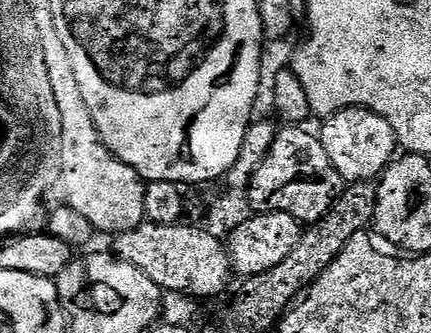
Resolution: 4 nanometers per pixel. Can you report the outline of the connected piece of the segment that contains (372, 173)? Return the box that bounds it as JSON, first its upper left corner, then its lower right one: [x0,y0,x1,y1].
[319,108,399,185]

